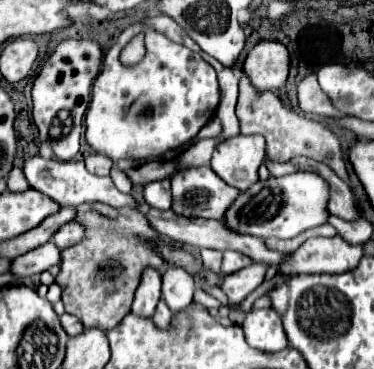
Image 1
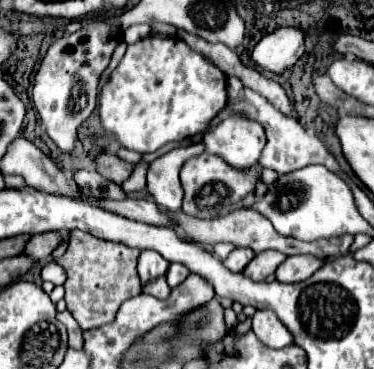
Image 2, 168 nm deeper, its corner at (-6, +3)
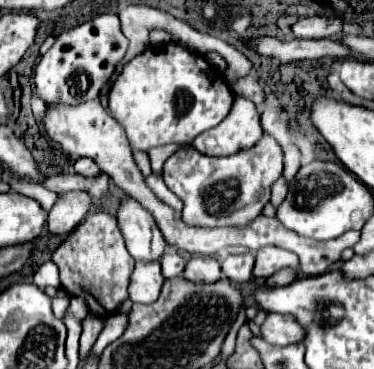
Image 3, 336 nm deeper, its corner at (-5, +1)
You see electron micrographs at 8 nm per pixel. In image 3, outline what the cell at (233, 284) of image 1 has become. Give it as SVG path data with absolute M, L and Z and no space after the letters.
M265 246L257 250L251 282L255 282L257 278L265 280L281 268L297 268L297 266L299 266L299 258L293 252L277 248L277 246Z

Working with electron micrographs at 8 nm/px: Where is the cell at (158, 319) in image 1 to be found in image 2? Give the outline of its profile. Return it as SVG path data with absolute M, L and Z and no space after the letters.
M160 276L160 278L152 280L152 282L148 282L146 286L142 286L142 292L148 292L148 294L160 298L160 300L166 300L170 296L170 286L168 286L166 278Z

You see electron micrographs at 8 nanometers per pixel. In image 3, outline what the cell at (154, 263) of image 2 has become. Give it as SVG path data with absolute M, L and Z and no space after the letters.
M133 198L121 202L117 212L121 232L127 240L127 250L137 262L159 262L165 254L167 242L159 232L153 216Z

